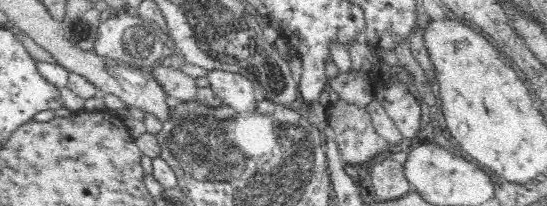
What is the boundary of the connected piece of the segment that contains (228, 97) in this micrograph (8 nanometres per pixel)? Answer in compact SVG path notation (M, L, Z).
M213 70L207 73L210 89L236 113L253 112L257 103L252 82L235 72Z

